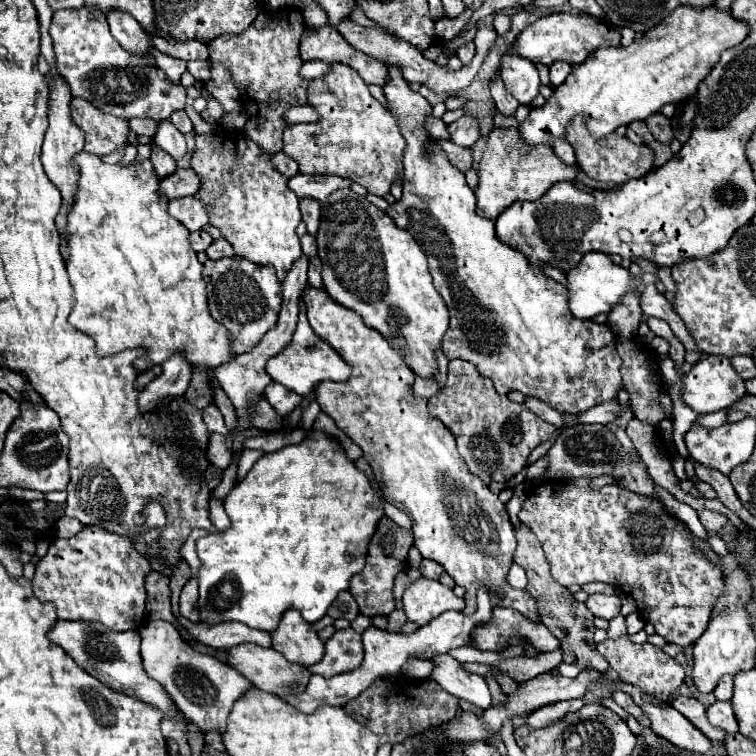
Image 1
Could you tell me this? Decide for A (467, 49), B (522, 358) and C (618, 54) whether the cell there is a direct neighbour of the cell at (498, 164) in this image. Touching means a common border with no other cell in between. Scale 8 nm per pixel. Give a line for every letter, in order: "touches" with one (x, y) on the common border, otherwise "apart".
A: apart
B: touches (476, 210)
C: touches (529, 143)

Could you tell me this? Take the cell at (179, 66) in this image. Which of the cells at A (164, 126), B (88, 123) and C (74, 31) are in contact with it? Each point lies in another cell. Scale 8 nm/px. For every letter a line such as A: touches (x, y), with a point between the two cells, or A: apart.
A: apart
B: apart
C: touches (167, 75)

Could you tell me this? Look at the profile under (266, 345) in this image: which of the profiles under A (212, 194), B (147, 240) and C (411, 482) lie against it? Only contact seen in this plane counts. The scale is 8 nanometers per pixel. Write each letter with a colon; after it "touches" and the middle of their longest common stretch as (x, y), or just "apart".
A: touches (291, 265)
B: touches (218, 366)
C: touches (302, 290)

